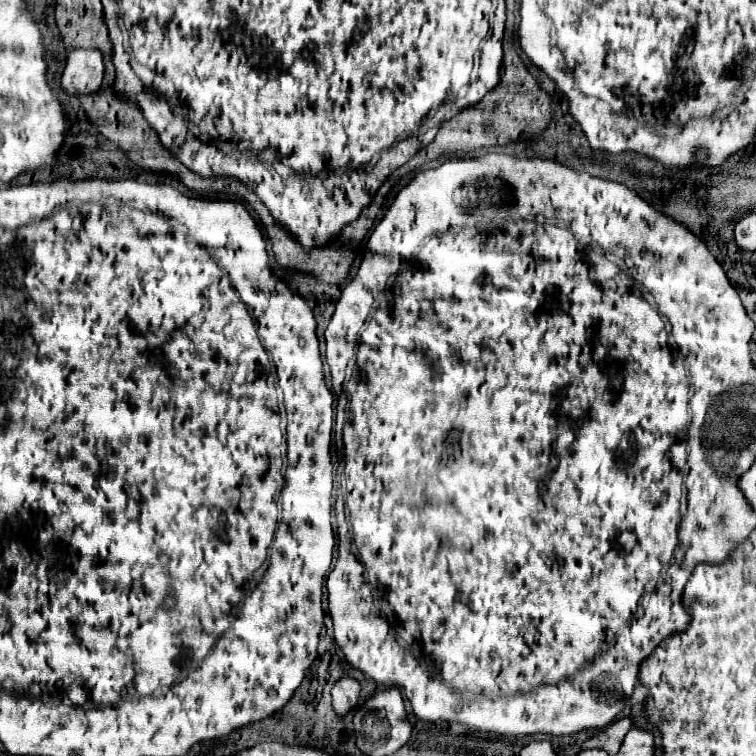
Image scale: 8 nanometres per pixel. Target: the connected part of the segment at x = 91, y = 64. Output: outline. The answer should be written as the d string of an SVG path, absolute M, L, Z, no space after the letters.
M73 49L67 57L61 89L67 95L89 95L95 93L103 79L103 55L97 49Z

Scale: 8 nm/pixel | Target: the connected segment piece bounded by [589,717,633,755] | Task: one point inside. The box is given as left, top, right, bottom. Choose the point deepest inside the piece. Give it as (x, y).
(610, 738)

